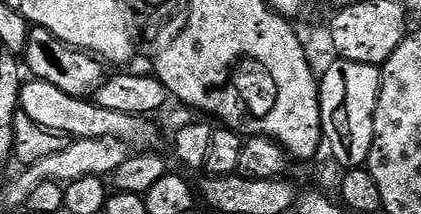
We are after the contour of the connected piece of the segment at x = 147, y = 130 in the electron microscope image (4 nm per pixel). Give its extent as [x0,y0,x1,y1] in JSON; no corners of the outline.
[18,78,158,152]

